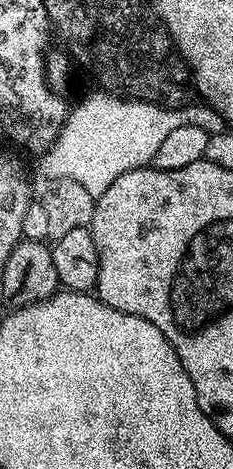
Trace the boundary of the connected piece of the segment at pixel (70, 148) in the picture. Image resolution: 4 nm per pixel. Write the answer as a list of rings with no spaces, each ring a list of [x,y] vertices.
[[[97,89],[69,108],[58,134],[53,136],[42,163],[53,178],[72,177],[80,181],[88,193],[98,196],[101,191],[133,167],[145,167],[153,155],[159,154],[162,138],[182,121],[176,112],[169,111],[158,101],[126,98]]]

